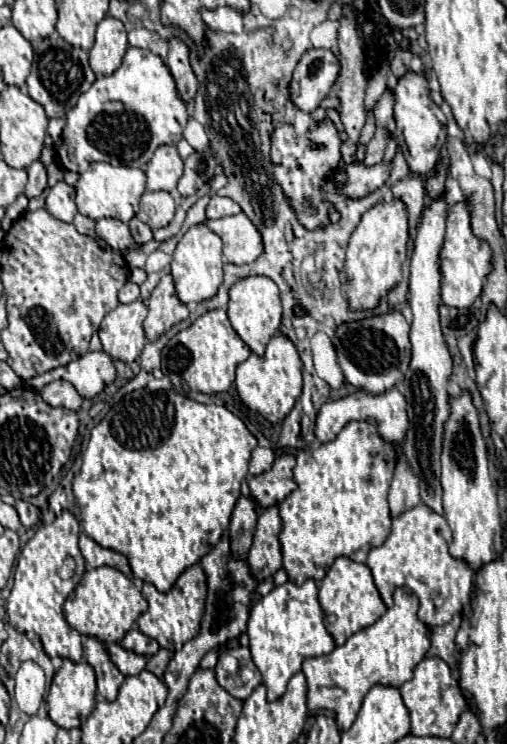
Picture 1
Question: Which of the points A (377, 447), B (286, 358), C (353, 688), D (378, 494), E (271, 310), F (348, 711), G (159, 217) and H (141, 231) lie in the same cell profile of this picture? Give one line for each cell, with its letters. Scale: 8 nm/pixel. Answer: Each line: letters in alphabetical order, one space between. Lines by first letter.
A D
B
C F
E
G
H

